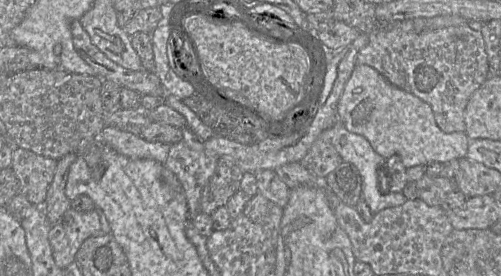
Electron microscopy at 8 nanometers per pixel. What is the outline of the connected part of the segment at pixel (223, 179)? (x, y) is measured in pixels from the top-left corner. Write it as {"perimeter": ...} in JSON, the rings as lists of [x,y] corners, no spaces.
{"perimeter":[[[231,157],[218,158],[214,174],[202,190],[200,210],[211,215],[240,190],[243,171]]]}

